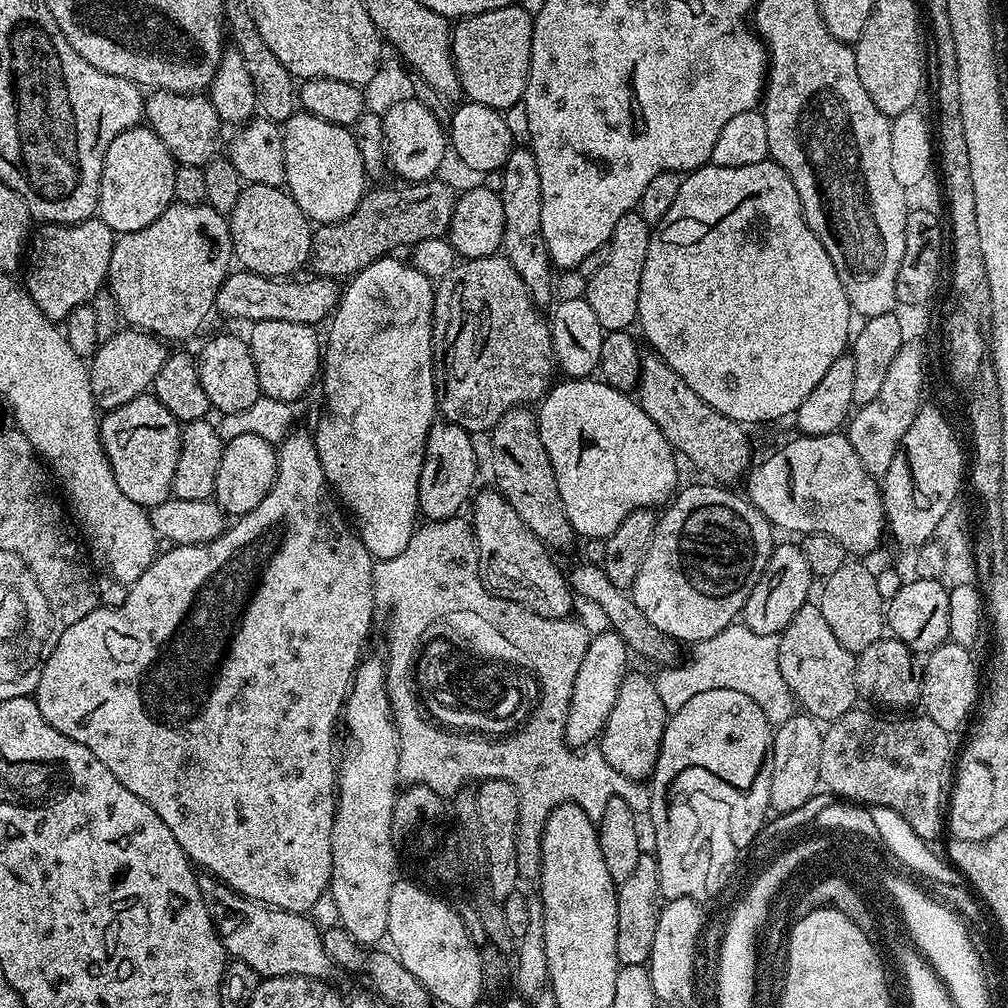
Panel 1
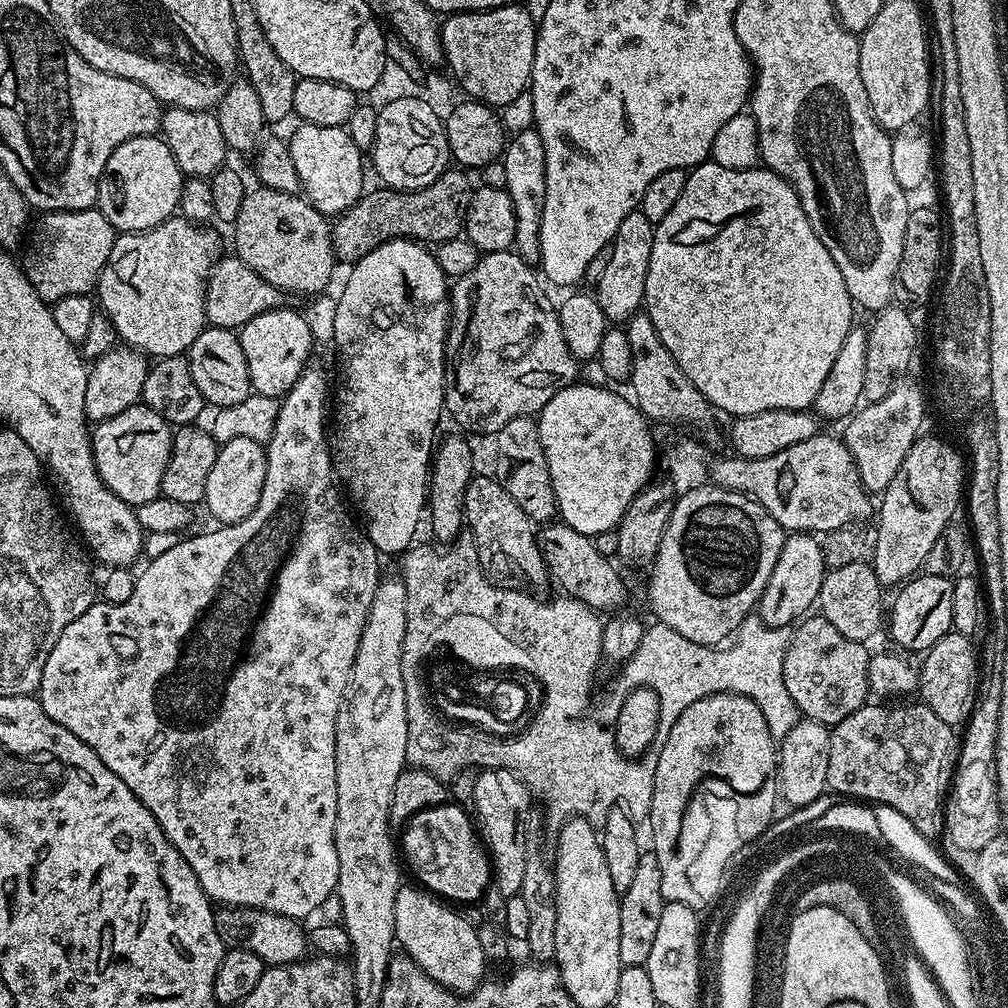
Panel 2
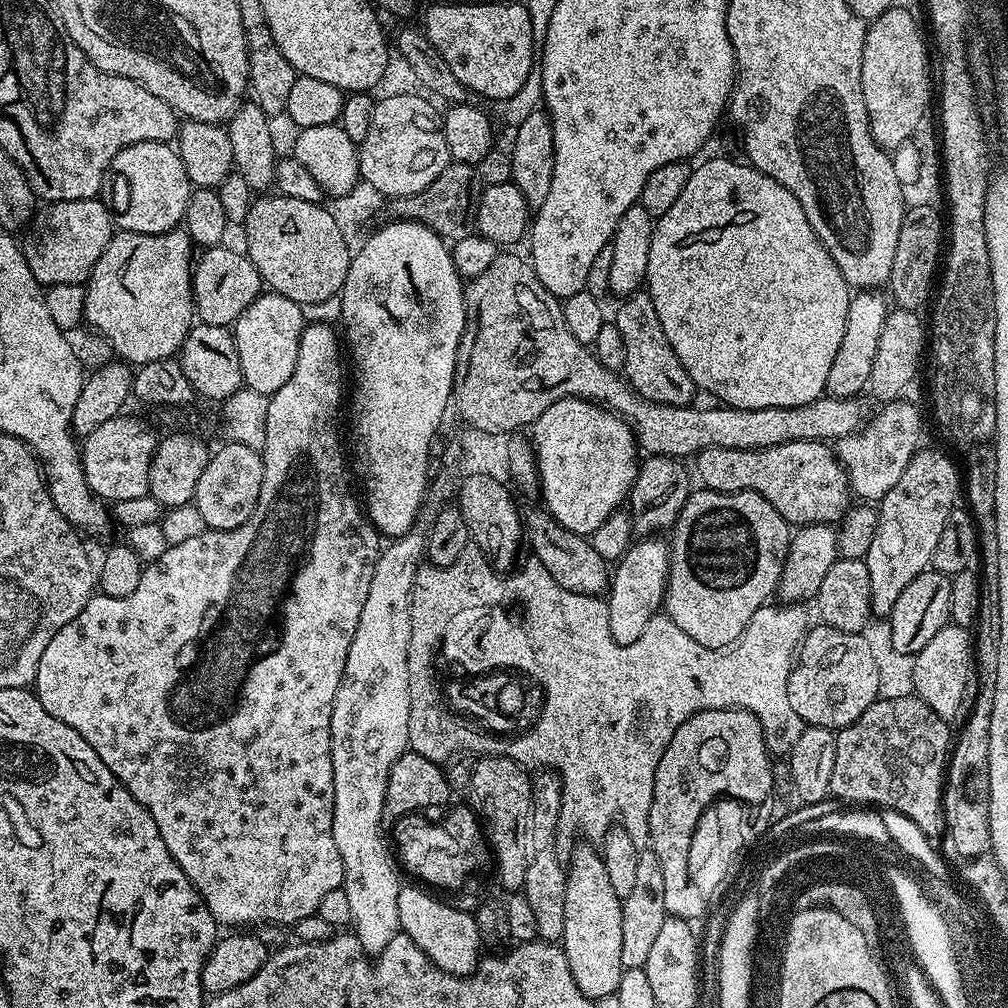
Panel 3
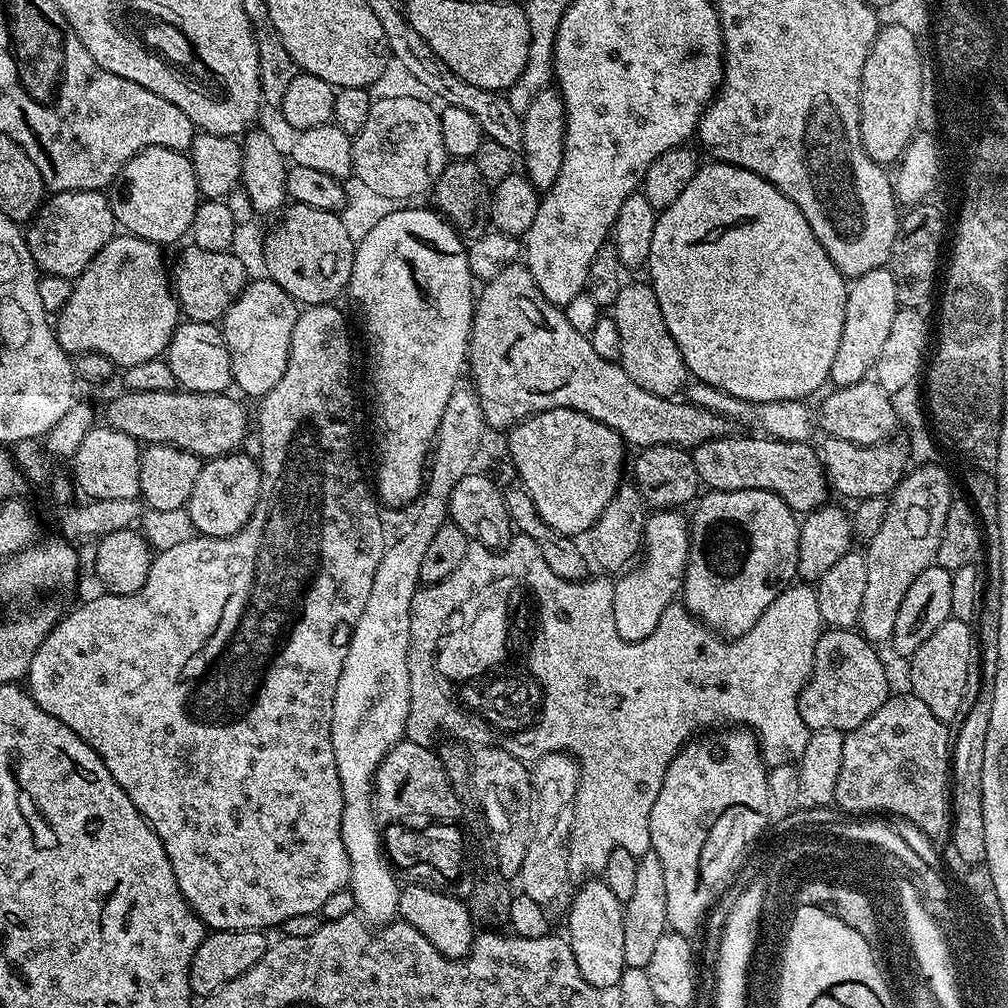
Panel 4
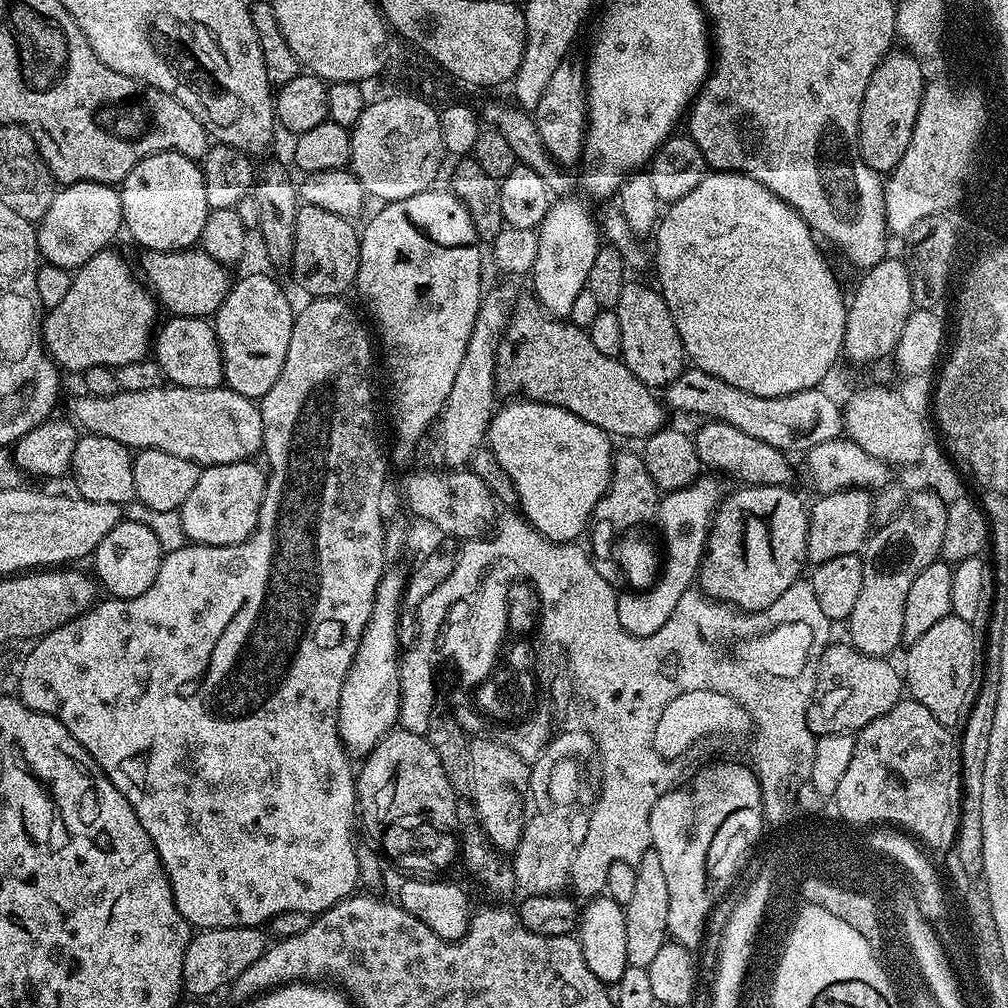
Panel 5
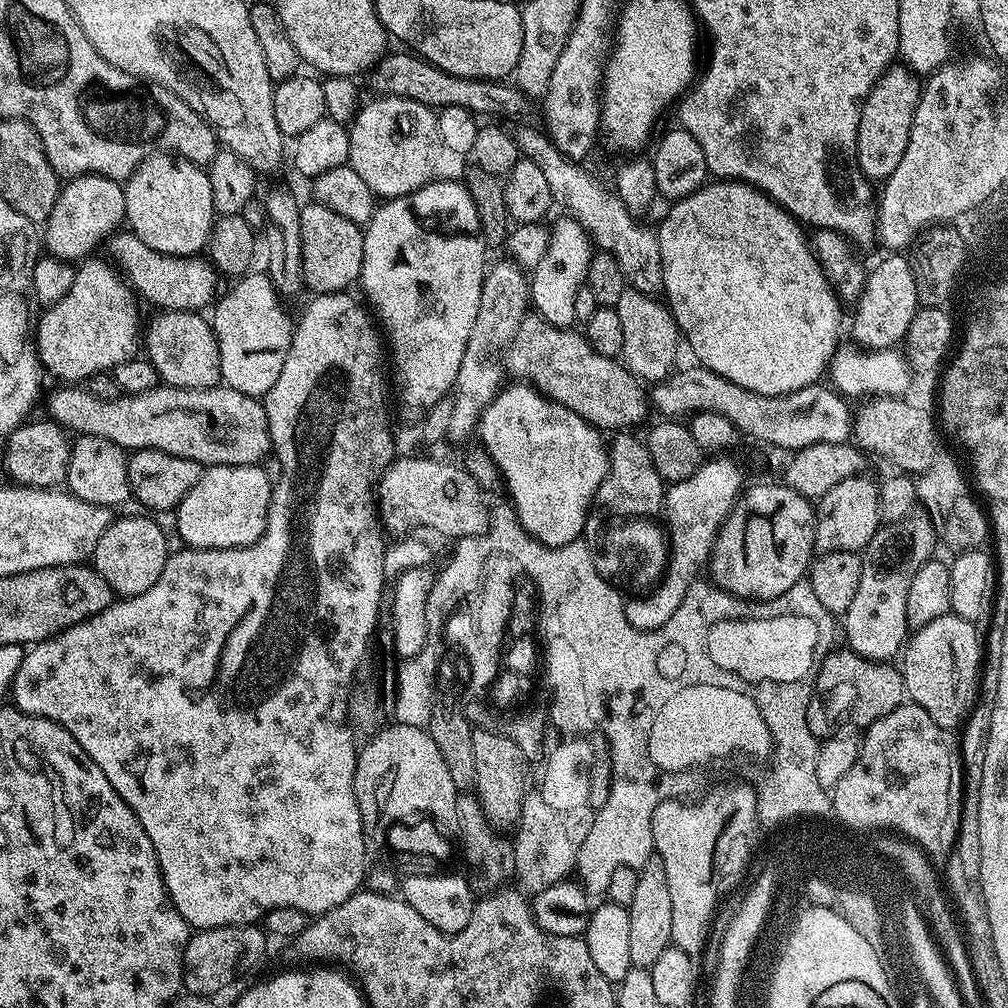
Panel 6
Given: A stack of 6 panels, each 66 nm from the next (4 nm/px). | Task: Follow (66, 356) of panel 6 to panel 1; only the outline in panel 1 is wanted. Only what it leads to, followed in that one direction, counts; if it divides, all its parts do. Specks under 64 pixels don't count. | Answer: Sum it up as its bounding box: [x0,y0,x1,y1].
[106,202,234,342]

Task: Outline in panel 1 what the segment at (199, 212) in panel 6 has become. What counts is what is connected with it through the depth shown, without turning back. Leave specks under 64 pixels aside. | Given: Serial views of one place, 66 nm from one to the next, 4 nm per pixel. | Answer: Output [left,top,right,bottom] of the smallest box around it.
[99,126,177,234]

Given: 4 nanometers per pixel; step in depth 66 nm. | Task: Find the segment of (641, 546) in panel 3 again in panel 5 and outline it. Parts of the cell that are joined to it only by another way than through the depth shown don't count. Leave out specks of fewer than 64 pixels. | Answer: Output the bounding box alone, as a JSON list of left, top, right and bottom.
[617,478,726,636]

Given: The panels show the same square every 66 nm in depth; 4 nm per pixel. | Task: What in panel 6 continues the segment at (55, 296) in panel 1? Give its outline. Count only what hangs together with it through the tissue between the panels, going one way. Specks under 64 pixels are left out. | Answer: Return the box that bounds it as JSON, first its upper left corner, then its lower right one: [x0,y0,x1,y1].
[42,176,126,262]

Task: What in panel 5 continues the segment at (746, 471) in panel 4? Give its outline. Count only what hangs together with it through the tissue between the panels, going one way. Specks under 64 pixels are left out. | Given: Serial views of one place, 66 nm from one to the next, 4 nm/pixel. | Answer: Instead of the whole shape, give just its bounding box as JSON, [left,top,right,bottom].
[694,420,792,486]

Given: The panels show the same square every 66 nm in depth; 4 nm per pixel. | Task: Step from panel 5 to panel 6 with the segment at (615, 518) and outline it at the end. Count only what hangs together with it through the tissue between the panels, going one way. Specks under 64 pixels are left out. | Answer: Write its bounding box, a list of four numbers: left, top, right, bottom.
[595,430,666,518]

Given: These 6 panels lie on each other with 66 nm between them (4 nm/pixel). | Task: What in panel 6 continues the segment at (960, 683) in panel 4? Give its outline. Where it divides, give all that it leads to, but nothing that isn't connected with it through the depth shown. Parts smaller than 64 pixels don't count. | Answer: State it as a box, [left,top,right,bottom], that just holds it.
[899,614,982,729]

